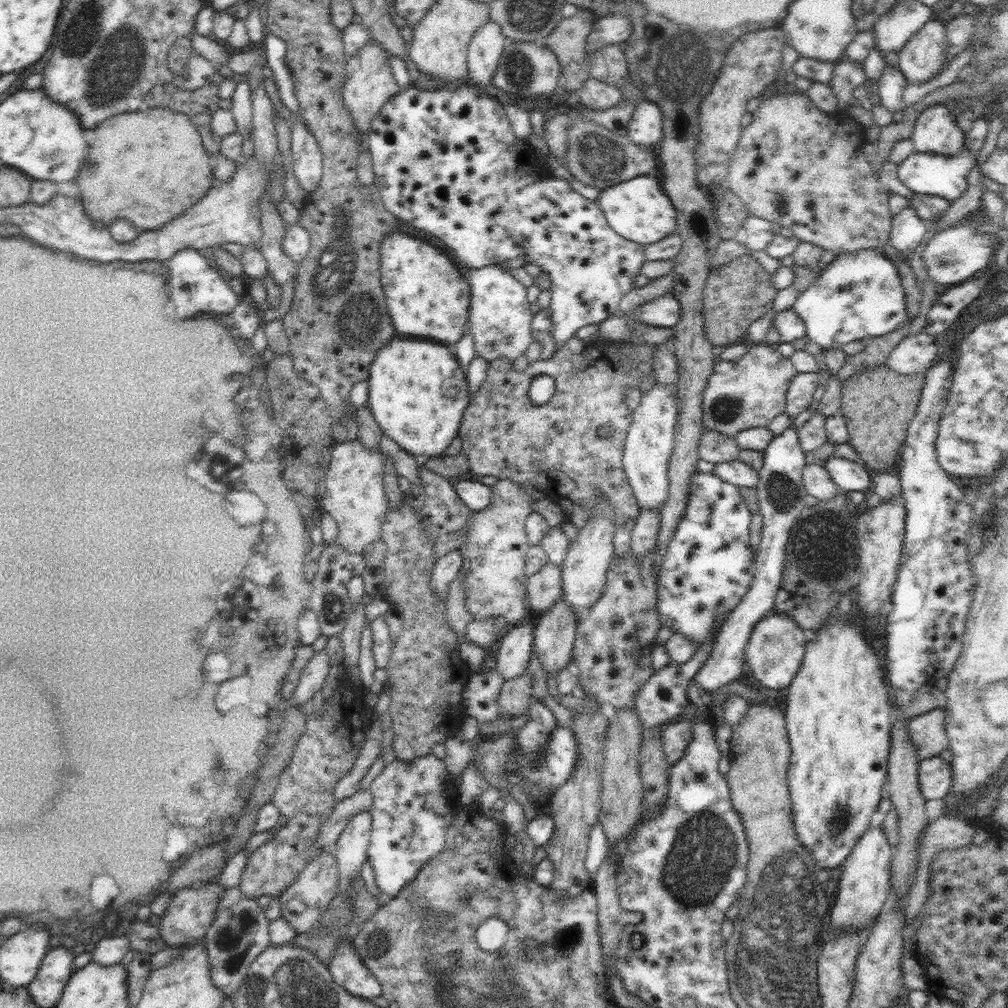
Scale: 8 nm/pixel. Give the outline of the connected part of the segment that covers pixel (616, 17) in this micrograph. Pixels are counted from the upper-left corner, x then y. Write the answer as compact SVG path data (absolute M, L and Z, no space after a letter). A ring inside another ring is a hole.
M614 13L610 17L598 17L587 40L587 54L597 52L607 44L620 44L630 36L631 20L627 14Z

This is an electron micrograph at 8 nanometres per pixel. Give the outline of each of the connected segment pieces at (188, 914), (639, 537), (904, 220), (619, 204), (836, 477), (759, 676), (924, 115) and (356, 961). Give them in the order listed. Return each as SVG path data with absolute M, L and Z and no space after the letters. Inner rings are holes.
M217 882L199 884L190 888L182 888L176 892L172 901L169 903L165 913L161 916L159 933L163 942L169 946L194 946L204 939L206 931L210 928L211 922L217 913L217 906L226 891Z
M660 509L641 510L631 532L631 552L642 560L655 549L660 530Z
M907 206L900 214L893 215L888 244L894 246L909 263L911 254L921 245L926 231L926 223L918 216L916 209Z
M651 173L640 175L620 182L602 191L597 198L598 206L603 210L607 223L620 236L641 245L658 242L677 228L677 210L660 186L658 179Z
M832 456L826 459L825 467L840 491L862 492L872 484L866 466L861 461Z
M771 611L755 623L745 650L746 671L768 688L789 688L802 666L808 638L807 630L800 628L791 616Z
M943 103L930 105L919 114L911 139L914 150L944 156L956 156L965 146L965 132Z
M346 937L333 952L329 971L334 982L350 994L374 999L383 993L377 976L362 962L351 937Z

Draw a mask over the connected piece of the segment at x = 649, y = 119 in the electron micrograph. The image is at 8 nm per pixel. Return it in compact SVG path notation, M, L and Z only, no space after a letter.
M648 99L640 101L631 114L627 137L642 147L660 142L663 137L663 120L660 107Z

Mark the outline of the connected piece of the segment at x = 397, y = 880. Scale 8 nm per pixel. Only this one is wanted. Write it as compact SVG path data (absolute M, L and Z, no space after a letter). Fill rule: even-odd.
M433 753L422 758L416 758L410 762L395 759L382 770L378 777L374 778L374 781L370 784L369 788L370 792L372 792L373 805L370 810L372 816L372 832L367 850L367 859L369 860L370 866L372 866L375 881L380 889L380 892L382 892L382 896L387 895L390 898L390 901L397 899L397 895L400 891L402 891L406 885L412 883L421 868L424 867L425 864L431 860L431 858L435 858L441 853L441 850L445 845L445 838L448 833L449 823L452 821L452 818L458 815L458 811L460 811L460 808L462 807L462 804L459 801L457 788L458 786L455 785L454 780L450 778L450 774L448 773L448 769L446 768L443 760L438 759Z

